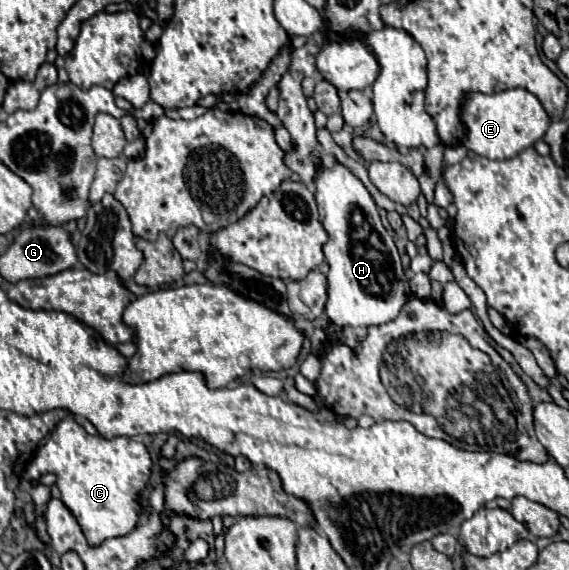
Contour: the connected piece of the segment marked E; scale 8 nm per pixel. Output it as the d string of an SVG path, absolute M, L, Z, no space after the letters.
M504 90L496 94L468 94L462 106L462 122L466 126L464 146L480 156L490 160L512 158L514 154L530 148L536 140L542 138L546 126L550 124L550 116L528 90Z

